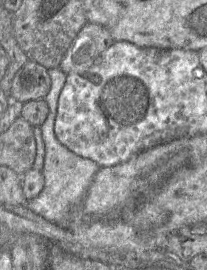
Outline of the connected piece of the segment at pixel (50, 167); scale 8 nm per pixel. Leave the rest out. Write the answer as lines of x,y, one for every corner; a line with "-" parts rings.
60,67
50,69
48,73
51,78
51,88
44,99
48,104
49,112
45,122
40,127
45,146
44,166
42,169
45,183
41,193
35,199
27,202
27,207
47,221
68,229
72,221
72,215
81,205
99,166
92,160
71,152
57,140
54,133
54,124
57,115
58,99
65,84
66,74

